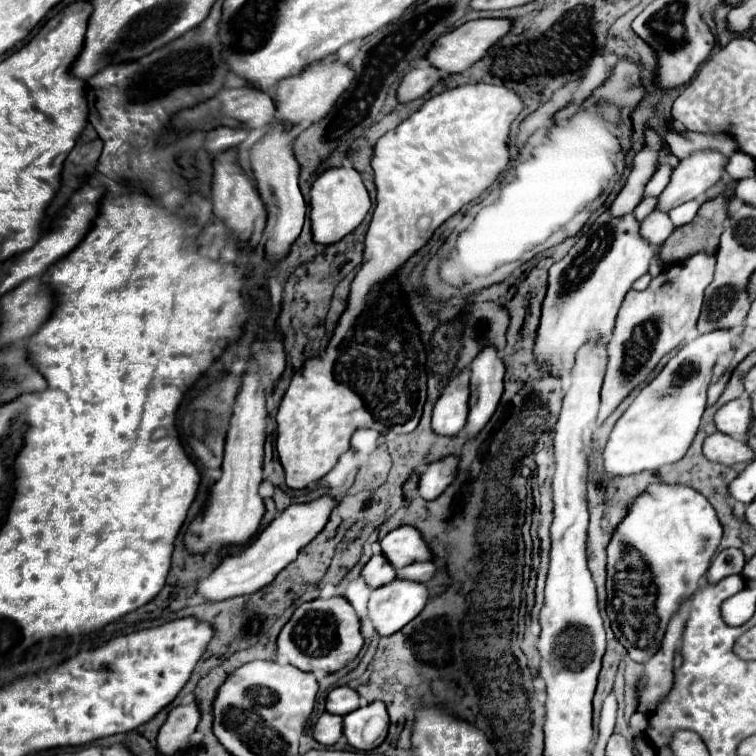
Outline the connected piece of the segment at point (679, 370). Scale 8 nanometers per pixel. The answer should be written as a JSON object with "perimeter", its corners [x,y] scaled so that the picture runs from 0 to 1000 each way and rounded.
{"perimeter":[[[948,435],[907,454],[878,488],[849,512],[844,525],[815,557],[804,586],[799,591],[799,626],[802,631],[825,631],[849,623],[870,620],[881,612],[894,612],[910,597],[926,552],[934,541],[934,515],[939,509],[942,485],[950,467],[963,467],[971,459],[971,438]]]}

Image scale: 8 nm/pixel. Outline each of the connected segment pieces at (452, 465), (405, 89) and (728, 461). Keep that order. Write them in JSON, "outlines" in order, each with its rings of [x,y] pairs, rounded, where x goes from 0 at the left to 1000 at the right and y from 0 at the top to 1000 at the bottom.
{"outlines":[[[[593,602],[593,604],[585,604],[582,610],[563,615],[563,620],[553,634],[553,655],[561,660],[582,657],[593,644],[593,639],[603,634],[606,607],[608,607],[606,602]]],[[[574,89],[545,91],[542,97],[534,99],[526,115],[526,136],[542,136],[561,128],[579,107],[582,107],[579,94]]],[[[952,570],[931,581],[931,602],[955,615],[974,615],[997,607],[997,597],[987,589],[984,581],[974,581]]]]}

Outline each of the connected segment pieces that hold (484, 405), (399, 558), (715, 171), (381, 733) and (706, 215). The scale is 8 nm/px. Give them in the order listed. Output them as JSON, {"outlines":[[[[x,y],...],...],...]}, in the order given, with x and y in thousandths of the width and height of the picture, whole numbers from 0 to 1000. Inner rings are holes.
{"outlines":[[[[646,459],[624,478],[622,499],[622,546],[616,557],[616,581],[632,575],[653,549],[667,501],[667,480],[659,467]]],[[[540,694],[516,702],[503,716],[503,724],[505,724],[505,731],[511,734],[511,739],[524,753],[532,753],[550,742],[571,739],[571,729],[566,729],[566,718],[561,718],[561,710],[556,710],[556,702],[550,702],[550,697],[540,697]]],[[[923,200],[910,210],[902,210],[892,224],[886,242],[870,261],[870,279],[884,282],[886,276],[931,258],[937,247],[942,247],[955,231],[960,208],[947,200]]],[[[495,927],[484,935],[476,935],[460,946],[455,946],[455,972],[458,972],[460,983],[474,993],[497,991],[511,978],[511,970],[513,970],[513,943],[511,943],[511,933],[505,927]],[[497,954],[503,959],[492,967],[495,972],[487,972],[484,962]]],[[[947,261],[923,276],[921,287],[892,303],[892,308],[878,319],[873,340],[881,348],[897,348],[923,332],[944,335],[955,311],[955,298],[963,290],[963,263]]]]}

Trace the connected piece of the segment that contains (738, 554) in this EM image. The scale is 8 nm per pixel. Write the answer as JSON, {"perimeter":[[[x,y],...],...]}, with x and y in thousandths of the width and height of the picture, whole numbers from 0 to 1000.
{"perimeter":[[[963,726],[963,729],[952,729],[939,753],[937,753],[937,769],[939,771],[950,771],[955,769],[958,763],[963,761],[971,761],[971,758],[979,758],[981,750],[984,750],[987,739],[984,739],[984,731],[981,729],[974,729],[974,726]]]}

